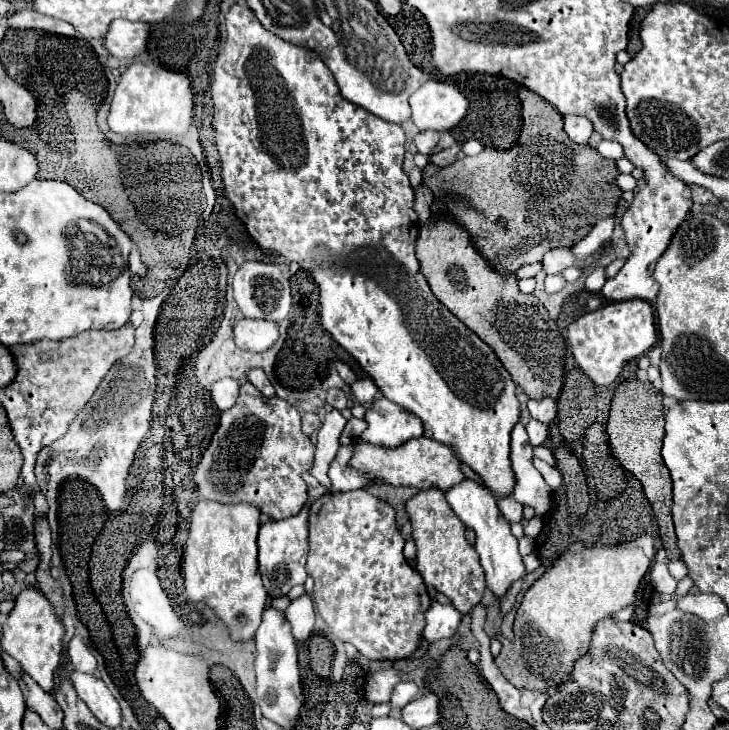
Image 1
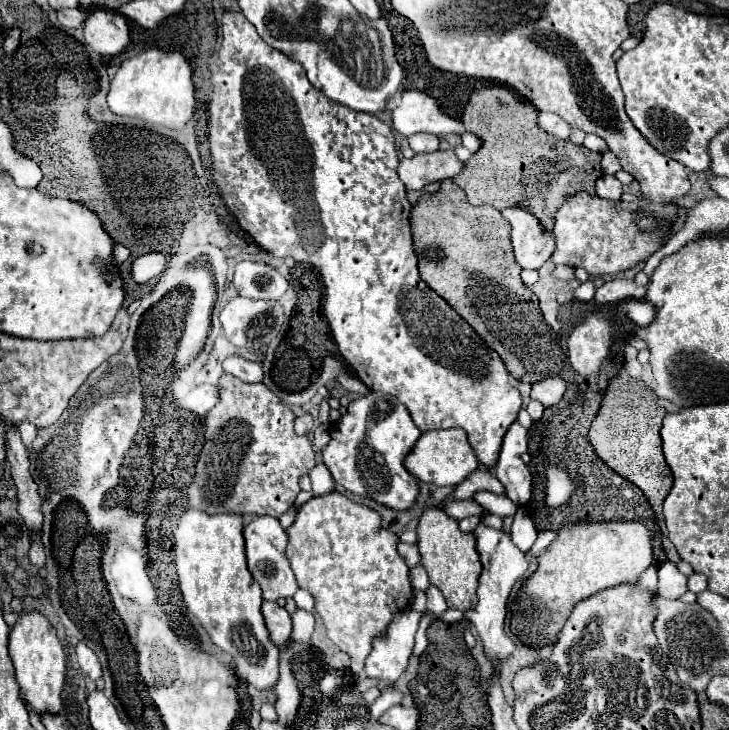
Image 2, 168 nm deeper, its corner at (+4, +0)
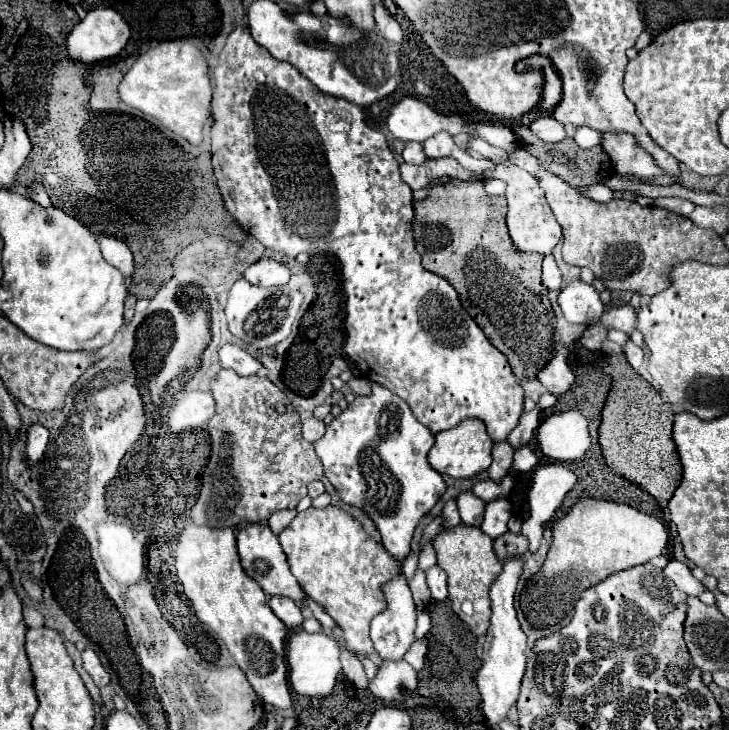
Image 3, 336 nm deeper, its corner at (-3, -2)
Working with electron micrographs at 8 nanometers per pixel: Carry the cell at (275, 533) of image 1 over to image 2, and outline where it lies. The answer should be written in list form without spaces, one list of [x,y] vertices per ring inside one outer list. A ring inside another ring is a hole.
[[[259,516],[259,518],[255,518],[253,522],[249,522],[245,526],[243,536],[245,536],[245,550],[247,550],[249,572],[261,584],[263,598],[265,600],[277,600],[277,598],[293,596],[299,586],[297,586],[295,574],[293,574],[293,570],[289,566],[289,558],[285,554],[289,536],[287,536],[285,528],[279,524],[279,520],[273,518],[273,516]]]

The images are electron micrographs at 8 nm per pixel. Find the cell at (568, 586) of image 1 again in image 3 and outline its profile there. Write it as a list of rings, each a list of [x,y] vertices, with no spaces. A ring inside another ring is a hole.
[[[580,498],[552,528],[552,546],[544,566],[536,576],[528,578],[522,588],[520,608],[526,620],[534,628],[550,628],[558,624],[572,612],[574,602],[586,588],[614,572],[650,562],[666,548],[666,542],[666,528],[654,516],[614,500]]]

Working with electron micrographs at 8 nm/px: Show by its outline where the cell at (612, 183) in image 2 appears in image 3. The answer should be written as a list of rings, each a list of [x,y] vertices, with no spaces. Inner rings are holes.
[[[604,184],[576,186],[574,190],[576,190],[576,192],[580,192],[580,194],[586,194],[590,200],[596,200],[596,202],[600,202],[600,204],[604,204],[604,202],[610,202],[610,200],[614,198],[614,192],[612,192],[608,186],[604,186]]]

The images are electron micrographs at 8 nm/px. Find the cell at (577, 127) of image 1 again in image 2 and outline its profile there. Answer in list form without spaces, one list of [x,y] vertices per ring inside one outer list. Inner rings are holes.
[[[541,112],[539,114],[539,126],[543,130],[547,130],[549,134],[557,136],[557,138],[563,138],[563,140],[569,140],[571,136],[571,128],[567,126],[567,122],[557,116],[557,114],[549,114],[549,112]]]

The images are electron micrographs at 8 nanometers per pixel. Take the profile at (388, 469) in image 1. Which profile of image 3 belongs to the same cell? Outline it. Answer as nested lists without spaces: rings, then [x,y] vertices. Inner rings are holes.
[[[468,418],[462,420],[456,428],[444,430],[436,434],[436,442],[430,448],[428,460],[434,470],[438,470],[442,476],[452,476],[452,478],[470,478],[476,476],[482,470],[488,470],[492,462],[492,438],[486,432],[486,426],[482,420]]]

